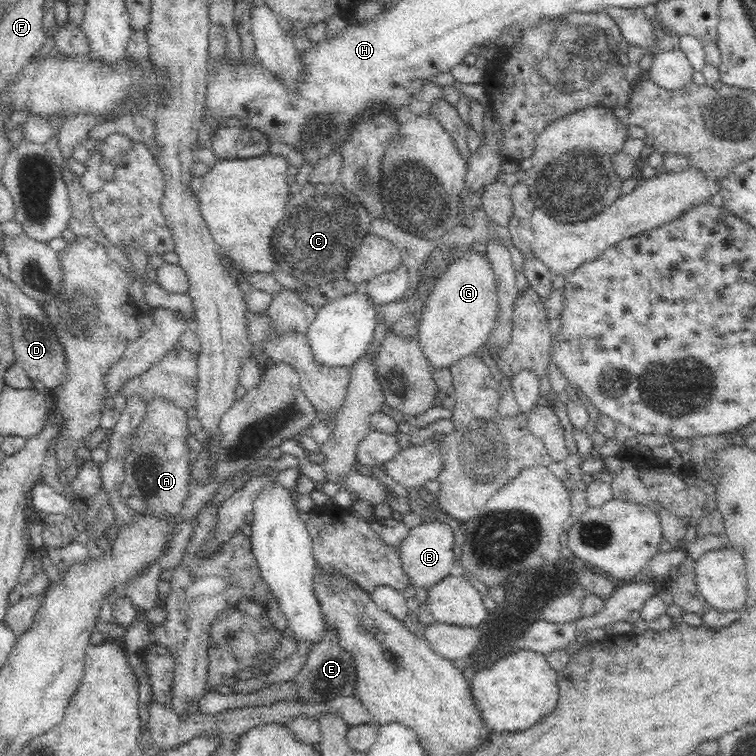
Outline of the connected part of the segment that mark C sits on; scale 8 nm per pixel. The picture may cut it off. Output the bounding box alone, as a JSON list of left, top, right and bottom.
[272,179,371,287]

